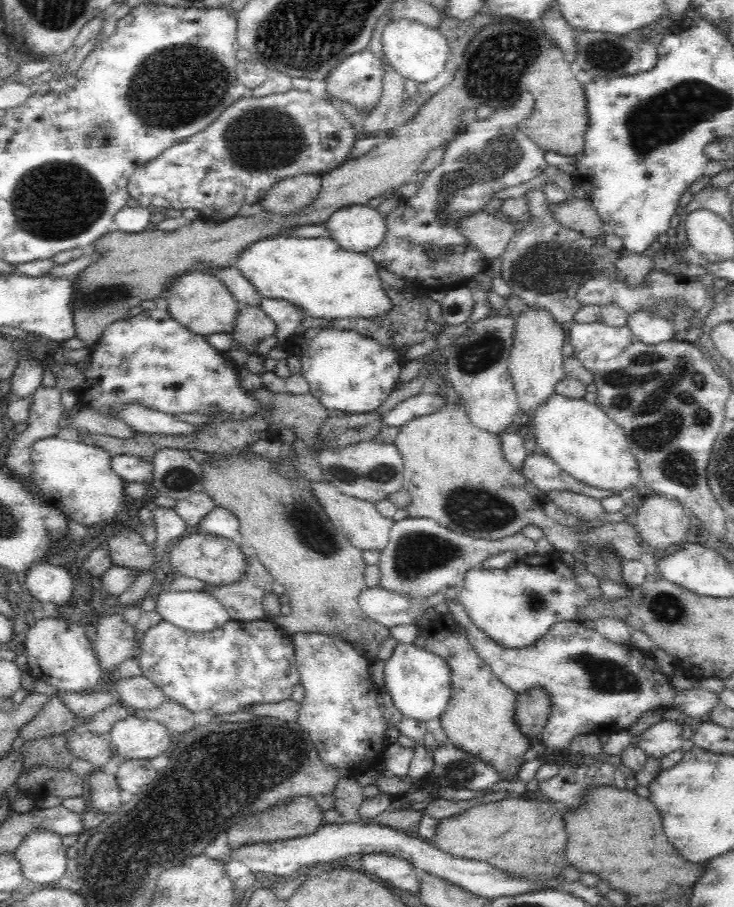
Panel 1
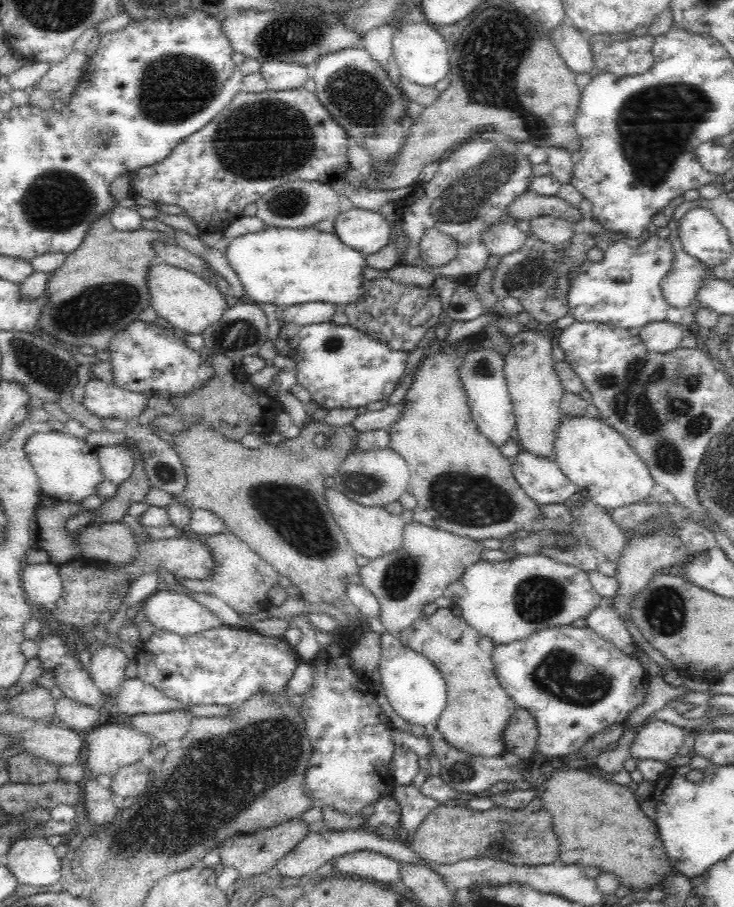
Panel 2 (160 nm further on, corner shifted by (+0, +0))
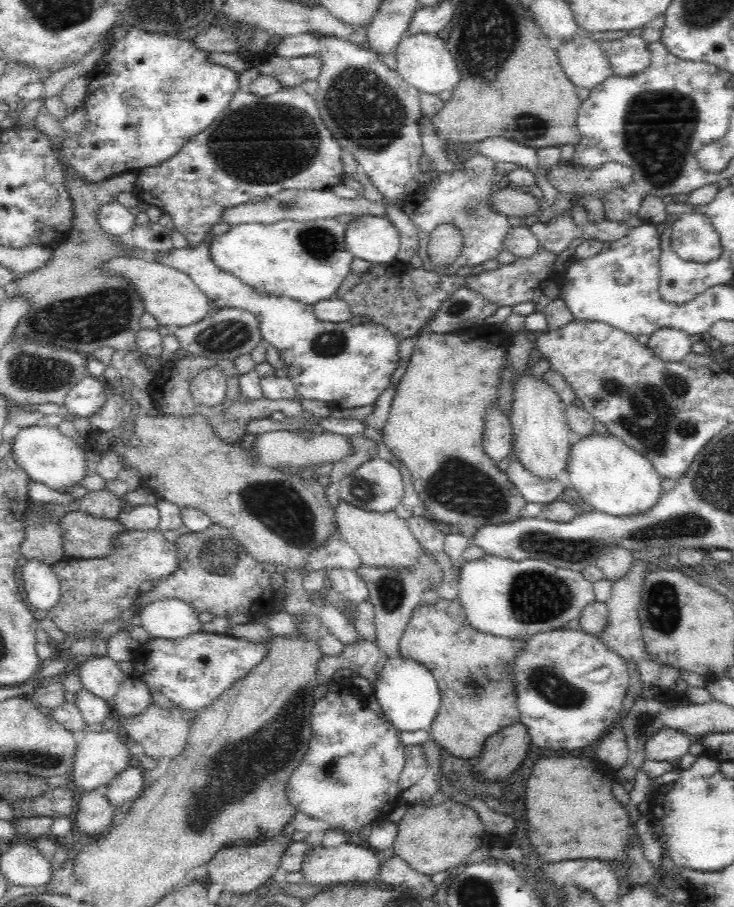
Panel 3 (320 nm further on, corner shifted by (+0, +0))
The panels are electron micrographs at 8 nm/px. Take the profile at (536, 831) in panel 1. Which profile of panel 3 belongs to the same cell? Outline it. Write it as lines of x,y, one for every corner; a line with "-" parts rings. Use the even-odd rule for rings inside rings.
453,800
437,806
407,806
396,825
398,832
391,847
394,856
404,859
419,874
430,876
440,872
456,871
470,861
470,857
479,847
488,847
493,842
508,842
488,836
484,832
484,824
478,813
472,807

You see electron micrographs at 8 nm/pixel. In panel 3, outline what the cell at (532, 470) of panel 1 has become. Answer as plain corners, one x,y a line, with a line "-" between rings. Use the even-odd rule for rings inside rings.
511,458
506,473
510,482
527,502
549,504
557,501
558,496
563,494
565,478
558,481
542,481
540,477
530,475
530,471
527,471
516,458

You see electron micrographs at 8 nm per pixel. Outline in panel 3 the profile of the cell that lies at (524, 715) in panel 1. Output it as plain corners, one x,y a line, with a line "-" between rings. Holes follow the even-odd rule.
521,721
506,726
484,742
472,764
472,775
488,782
506,779
521,766
530,743
528,729

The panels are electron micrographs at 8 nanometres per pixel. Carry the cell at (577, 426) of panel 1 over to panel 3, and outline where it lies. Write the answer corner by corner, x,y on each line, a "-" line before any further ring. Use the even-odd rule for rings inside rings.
595,433
579,441
573,439
572,444
565,479
594,511
616,517
638,516
652,510
662,498
661,476
650,460
618,438

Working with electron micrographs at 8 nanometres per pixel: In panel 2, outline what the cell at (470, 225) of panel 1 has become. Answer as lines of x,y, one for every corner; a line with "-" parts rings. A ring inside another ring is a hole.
498,221
487,228
483,234
483,241
490,254
503,257
520,250
528,235
518,229
513,221
509,223

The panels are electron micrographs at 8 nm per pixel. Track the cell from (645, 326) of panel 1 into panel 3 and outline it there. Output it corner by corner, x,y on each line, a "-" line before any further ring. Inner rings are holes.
673,328
655,330
647,347
664,362
682,362
691,352
690,335

